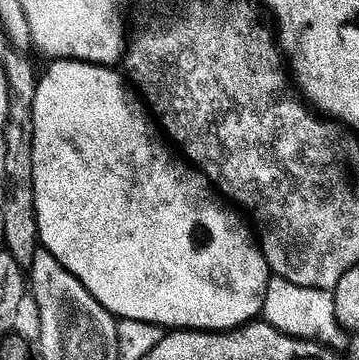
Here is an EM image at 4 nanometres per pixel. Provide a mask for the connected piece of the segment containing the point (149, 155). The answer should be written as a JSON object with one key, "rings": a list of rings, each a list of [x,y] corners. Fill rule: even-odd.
{"rings":[[[51,61],[48,66],[47,73],[45,69],[39,79],[37,95],[31,108],[29,130],[31,184],[35,186],[35,210],[42,248],[52,253],[61,263],[61,267],[68,269],[89,290],[93,299],[97,299],[97,303],[101,303],[101,307],[105,307],[116,319],[157,325],[164,331],[198,329],[201,333],[226,333],[232,329],[242,329],[244,325],[250,325],[262,314],[263,304],[267,298],[267,288],[273,279],[273,274],[267,266],[260,242],[249,228],[248,222],[239,221],[240,214],[234,208],[224,204],[211,182],[168,144],[164,134],[149,116],[140,98],[129,88],[124,74],[118,68],[90,65],[84,61]]]}

